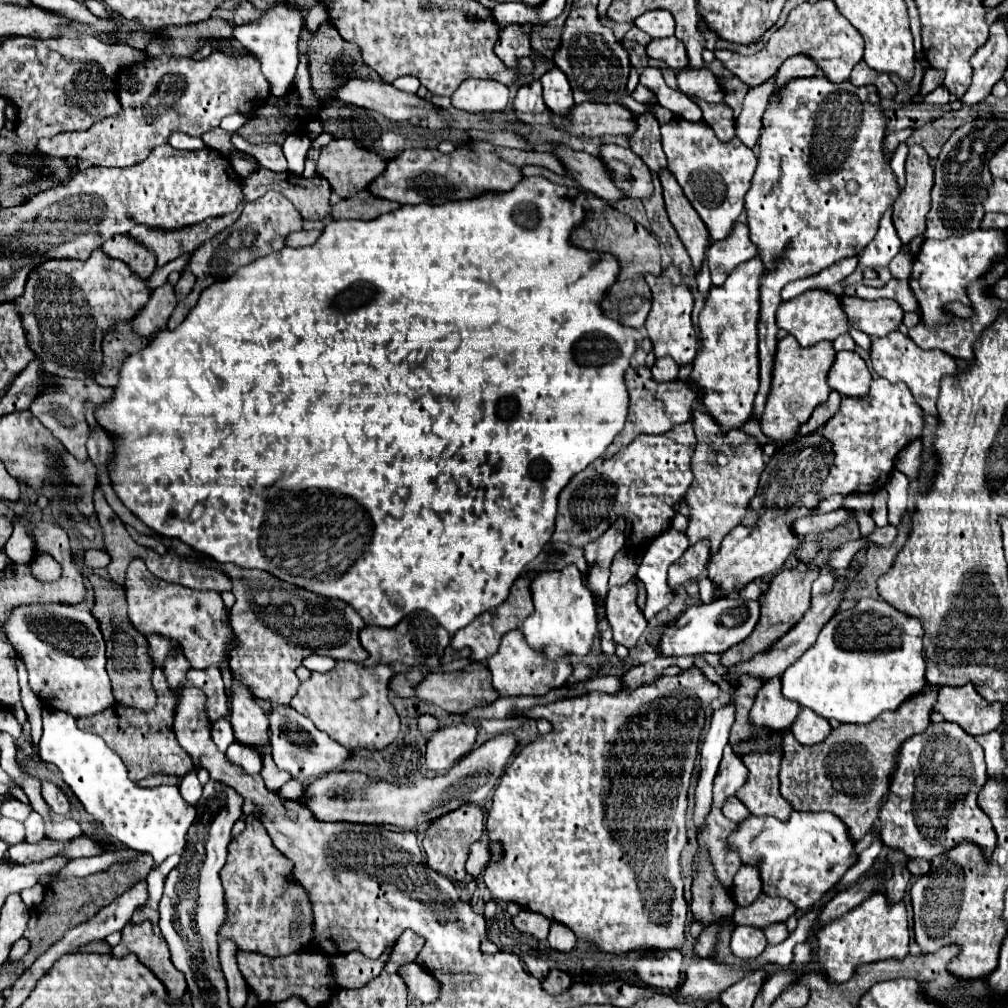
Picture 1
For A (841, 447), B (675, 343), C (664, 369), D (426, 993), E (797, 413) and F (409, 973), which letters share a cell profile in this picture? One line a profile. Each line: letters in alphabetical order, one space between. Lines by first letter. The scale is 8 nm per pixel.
A
B
C
D F
E

